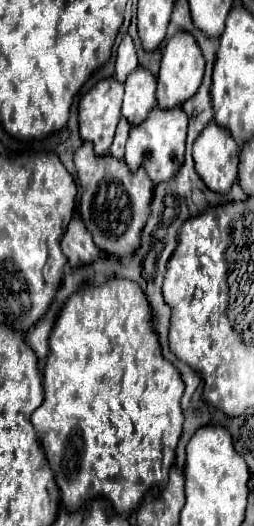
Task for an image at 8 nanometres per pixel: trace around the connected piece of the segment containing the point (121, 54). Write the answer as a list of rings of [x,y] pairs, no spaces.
[[[129,33],[123,35],[119,47],[117,47],[117,57],[115,57],[115,79],[119,79],[121,83],[125,81],[125,77],[137,69],[137,53],[133,47],[133,39]]]

